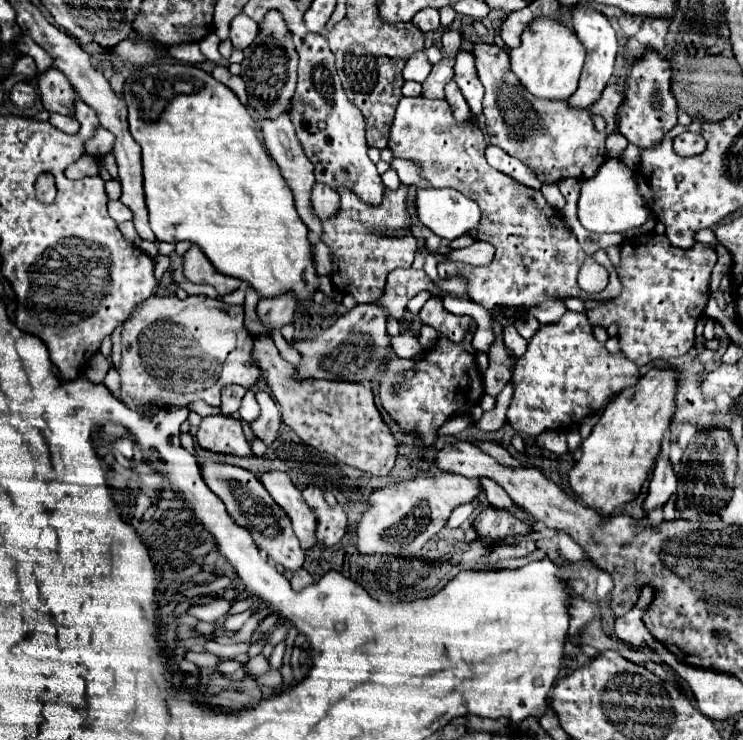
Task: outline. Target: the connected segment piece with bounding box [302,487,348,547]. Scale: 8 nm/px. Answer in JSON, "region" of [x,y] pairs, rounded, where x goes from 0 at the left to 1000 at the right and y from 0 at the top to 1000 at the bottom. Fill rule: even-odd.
{"region":[[[412,658],[406,666],[417,688],[428,696],[428,715],[425,715],[428,731],[439,739],[452,736],[466,723],[468,712],[468,699],[463,693],[463,685],[460,682],[444,685],[436,677],[436,669],[428,658]]]}

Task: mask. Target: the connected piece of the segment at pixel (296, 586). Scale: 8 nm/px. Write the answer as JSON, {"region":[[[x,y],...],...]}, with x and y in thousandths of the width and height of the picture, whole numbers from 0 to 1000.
{"region":[[[404,769],[404,772],[396,774],[396,780],[390,782],[390,788],[393,788],[393,796],[396,796],[396,799],[404,799],[404,796],[409,796],[412,791],[423,788],[423,782],[420,782],[420,777],[417,777],[412,769]]]}

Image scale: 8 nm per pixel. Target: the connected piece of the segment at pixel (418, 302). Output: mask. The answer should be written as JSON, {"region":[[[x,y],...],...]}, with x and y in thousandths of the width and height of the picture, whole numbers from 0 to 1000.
{"region":[[[576,393],[563,396],[560,401],[555,401],[555,404],[549,407],[549,420],[552,420],[552,423],[563,423],[563,420],[568,418],[568,412],[571,412],[576,404],[579,404],[579,396],[576,396]]]}

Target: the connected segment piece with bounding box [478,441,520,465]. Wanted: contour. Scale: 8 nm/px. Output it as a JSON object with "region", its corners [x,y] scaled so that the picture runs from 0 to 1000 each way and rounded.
{"region":[[[649,596],[649,599],[643,599],[643,604],[646,604],[651,612],[657,612],[659,618],[665,618],[670,626],[678,626],[678,628],[700,628],[700,623],[692,620],[692,618],[686,618],[686,612],[684,612],[676,601],[670,601],[670,599]]]}

